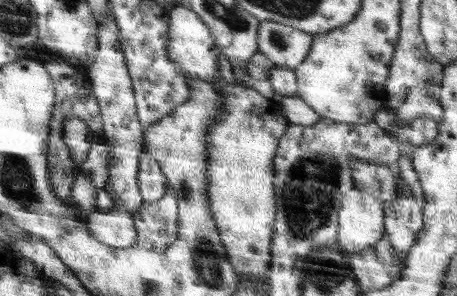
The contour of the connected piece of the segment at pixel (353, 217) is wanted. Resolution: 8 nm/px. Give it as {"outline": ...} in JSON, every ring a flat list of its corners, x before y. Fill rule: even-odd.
{"outline":[[358,186,344,196,338,221,338,249,344,254,370,249,386,236,386,207,383,201]]}

